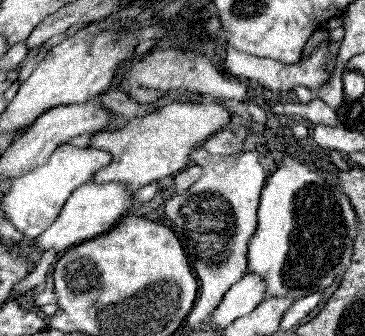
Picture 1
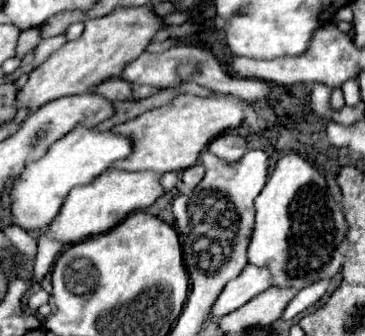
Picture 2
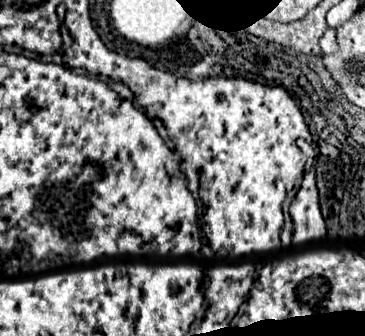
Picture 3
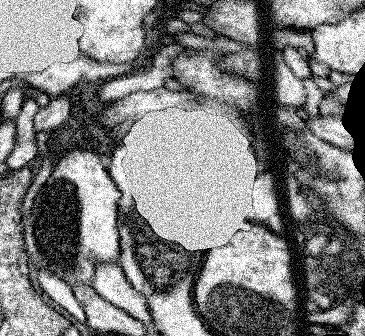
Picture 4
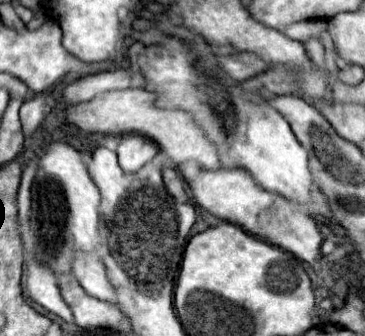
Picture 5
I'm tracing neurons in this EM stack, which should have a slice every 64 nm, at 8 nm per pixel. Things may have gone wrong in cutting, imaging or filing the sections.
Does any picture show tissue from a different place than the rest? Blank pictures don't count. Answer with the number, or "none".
3

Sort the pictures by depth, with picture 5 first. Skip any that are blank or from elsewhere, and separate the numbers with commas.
5, 4, 2, 1

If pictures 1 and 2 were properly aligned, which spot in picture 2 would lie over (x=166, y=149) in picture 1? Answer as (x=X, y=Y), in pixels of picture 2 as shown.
(x=177, y=144)

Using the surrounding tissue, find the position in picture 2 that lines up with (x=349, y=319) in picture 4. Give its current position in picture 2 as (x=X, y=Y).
(x=11, y=322)

